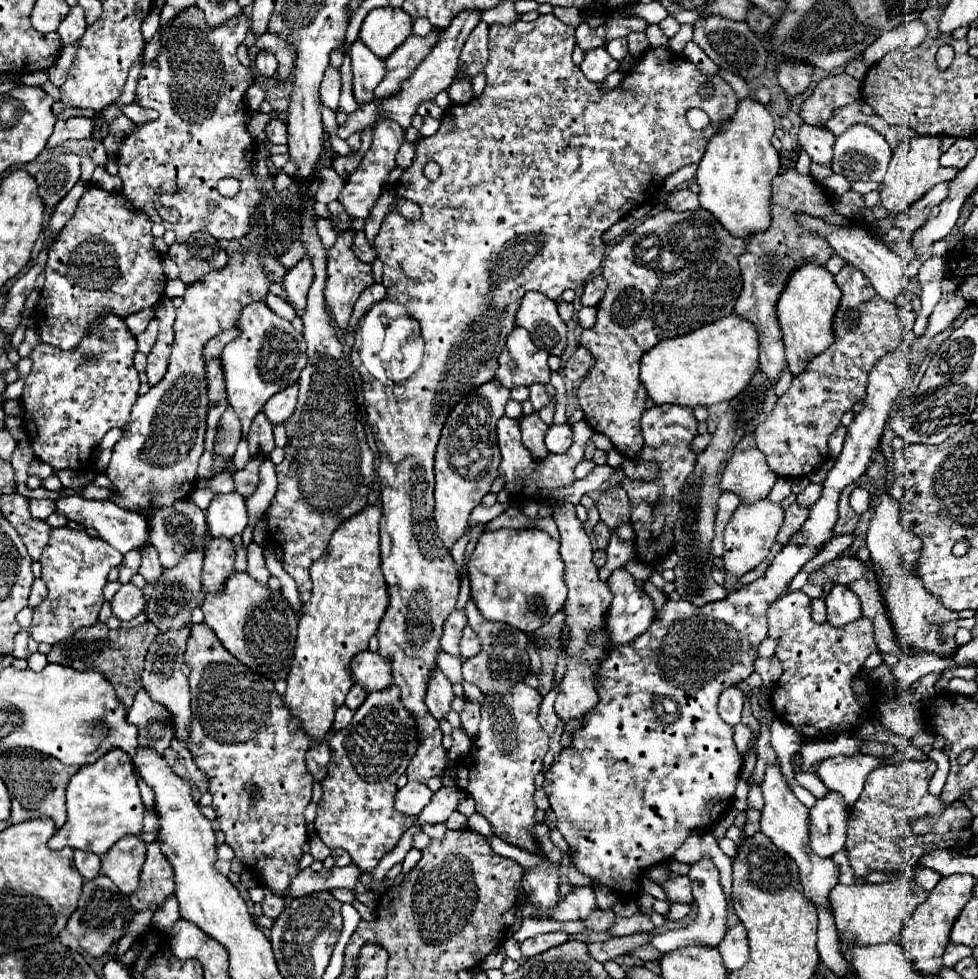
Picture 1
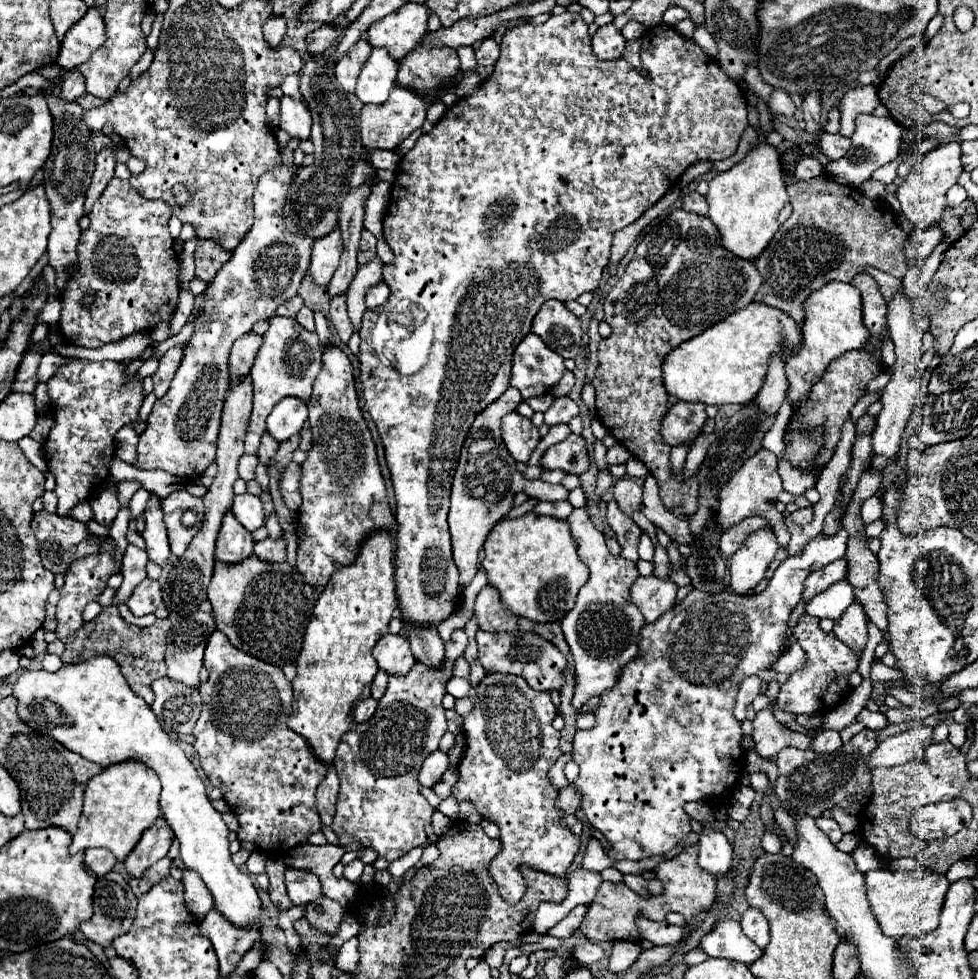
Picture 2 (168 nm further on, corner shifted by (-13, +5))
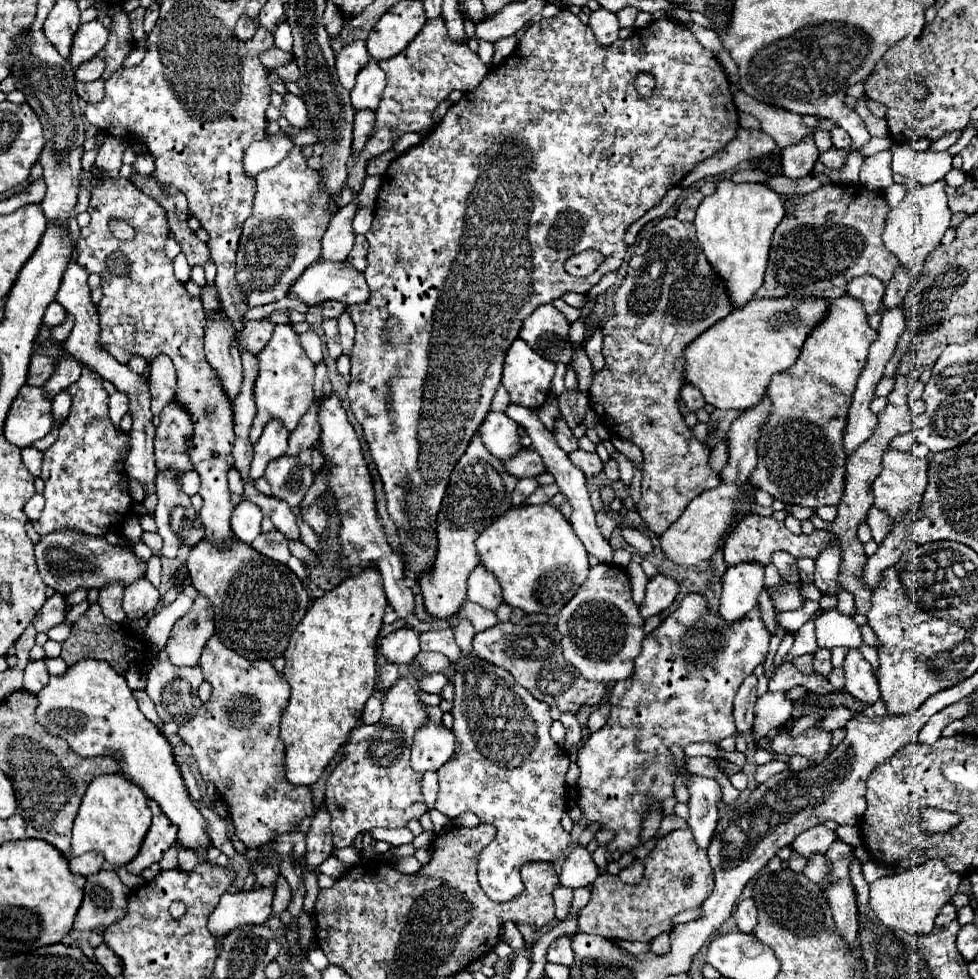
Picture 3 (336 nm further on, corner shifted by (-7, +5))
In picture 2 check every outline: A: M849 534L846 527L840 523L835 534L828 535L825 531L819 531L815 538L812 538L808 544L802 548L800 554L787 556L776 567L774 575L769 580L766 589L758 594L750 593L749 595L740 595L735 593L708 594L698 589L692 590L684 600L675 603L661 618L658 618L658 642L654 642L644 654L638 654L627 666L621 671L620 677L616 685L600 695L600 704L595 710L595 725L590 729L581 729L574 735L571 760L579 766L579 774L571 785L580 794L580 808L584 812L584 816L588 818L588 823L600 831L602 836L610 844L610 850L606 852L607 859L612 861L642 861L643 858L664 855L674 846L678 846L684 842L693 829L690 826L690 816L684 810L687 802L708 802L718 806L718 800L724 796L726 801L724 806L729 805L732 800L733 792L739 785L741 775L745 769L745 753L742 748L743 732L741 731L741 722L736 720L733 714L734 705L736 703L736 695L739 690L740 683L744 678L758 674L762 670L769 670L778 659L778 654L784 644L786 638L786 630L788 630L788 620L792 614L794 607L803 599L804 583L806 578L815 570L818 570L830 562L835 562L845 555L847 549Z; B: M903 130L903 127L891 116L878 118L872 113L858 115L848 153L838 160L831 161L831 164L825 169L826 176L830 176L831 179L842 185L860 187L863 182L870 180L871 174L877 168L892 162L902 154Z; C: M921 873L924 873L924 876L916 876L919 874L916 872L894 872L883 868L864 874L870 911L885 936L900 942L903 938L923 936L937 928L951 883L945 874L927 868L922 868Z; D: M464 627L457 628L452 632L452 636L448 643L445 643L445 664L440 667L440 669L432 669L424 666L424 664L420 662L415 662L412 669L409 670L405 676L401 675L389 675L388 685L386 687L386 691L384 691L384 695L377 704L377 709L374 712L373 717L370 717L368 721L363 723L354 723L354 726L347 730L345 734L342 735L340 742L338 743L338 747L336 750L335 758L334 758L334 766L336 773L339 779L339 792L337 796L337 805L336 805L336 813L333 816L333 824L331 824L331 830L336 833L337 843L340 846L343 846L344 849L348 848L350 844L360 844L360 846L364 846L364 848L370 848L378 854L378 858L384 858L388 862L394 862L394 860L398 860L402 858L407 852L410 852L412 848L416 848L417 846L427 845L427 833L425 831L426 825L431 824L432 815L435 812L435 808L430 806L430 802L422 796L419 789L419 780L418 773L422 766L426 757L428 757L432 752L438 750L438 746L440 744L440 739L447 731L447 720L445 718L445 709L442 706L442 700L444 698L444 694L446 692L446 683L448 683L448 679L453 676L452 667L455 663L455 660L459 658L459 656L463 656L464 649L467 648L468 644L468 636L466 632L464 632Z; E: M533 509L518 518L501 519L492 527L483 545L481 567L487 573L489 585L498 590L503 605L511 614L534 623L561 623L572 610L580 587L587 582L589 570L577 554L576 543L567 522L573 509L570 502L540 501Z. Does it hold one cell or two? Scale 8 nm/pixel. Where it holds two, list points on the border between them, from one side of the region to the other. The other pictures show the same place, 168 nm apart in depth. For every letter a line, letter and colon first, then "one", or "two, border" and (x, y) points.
A: one
B: one
C: one
D: one
E: two, border (533, 510), (538, 515), (548, 515), (555, 519), (566, 521)

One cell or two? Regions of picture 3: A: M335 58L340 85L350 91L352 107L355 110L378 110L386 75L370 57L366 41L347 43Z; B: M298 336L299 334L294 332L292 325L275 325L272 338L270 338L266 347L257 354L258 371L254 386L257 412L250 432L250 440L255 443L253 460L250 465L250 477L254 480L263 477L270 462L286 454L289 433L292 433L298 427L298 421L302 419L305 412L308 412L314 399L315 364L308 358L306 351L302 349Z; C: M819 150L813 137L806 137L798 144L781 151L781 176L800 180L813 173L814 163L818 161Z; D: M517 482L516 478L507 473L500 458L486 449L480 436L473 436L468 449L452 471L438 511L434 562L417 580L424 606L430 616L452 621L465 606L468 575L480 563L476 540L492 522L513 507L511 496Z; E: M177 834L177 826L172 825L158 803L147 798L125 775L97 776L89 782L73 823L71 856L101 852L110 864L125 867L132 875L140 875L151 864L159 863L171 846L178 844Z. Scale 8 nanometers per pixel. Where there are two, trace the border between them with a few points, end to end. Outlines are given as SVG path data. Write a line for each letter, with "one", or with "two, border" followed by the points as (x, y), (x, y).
A: two, border (372, 61), (356, 75), (351, 91)
B: two, border (288, 433), (277, 420), (272, 419), (263, 428), (255, 443)
C: one
D: one
E: two, border (147, 798), (146, 805), (152, 816), (149, 828), (145, 833), (138, 852), (124, 866)

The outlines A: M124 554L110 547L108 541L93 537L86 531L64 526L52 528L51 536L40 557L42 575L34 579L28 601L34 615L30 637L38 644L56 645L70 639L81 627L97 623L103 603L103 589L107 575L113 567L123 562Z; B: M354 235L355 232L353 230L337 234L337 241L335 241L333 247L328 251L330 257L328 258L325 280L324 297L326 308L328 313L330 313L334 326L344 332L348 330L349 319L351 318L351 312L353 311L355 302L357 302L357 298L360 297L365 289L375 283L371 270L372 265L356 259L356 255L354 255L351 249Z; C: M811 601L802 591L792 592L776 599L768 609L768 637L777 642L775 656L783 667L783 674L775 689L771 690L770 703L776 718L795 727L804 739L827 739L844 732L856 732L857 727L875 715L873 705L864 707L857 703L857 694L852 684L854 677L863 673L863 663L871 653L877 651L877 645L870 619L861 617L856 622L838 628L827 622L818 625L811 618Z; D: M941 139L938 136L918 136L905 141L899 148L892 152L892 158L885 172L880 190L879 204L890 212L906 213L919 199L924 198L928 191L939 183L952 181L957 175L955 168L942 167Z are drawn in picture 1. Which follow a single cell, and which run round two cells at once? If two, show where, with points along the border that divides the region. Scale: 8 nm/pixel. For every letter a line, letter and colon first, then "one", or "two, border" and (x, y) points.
A: two, border (39, 578), (46, 585), (47, 593), (46, 597), (34, 610)
B: one
C: one
D: one

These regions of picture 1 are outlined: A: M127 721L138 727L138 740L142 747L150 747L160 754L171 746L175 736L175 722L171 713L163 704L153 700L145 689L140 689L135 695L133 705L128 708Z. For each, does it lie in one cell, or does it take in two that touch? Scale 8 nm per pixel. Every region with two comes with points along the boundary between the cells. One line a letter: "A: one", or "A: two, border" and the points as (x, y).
A: one

